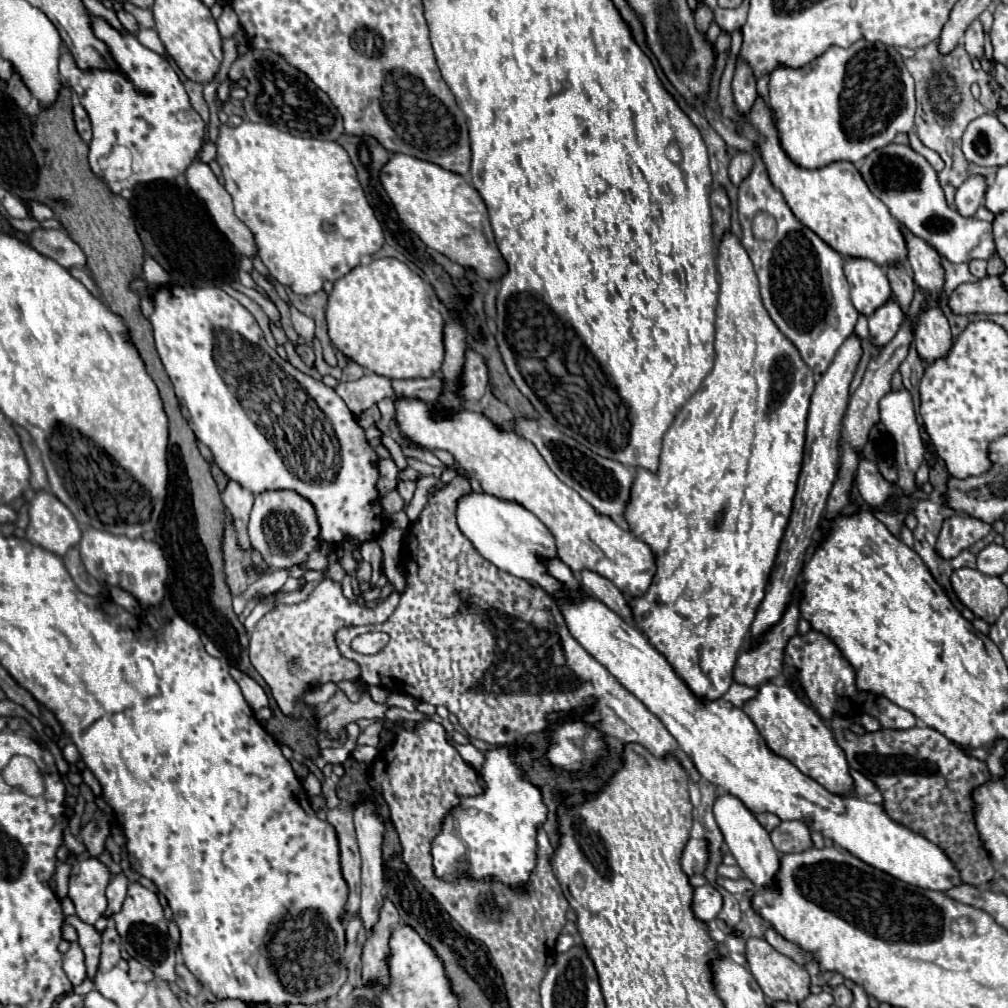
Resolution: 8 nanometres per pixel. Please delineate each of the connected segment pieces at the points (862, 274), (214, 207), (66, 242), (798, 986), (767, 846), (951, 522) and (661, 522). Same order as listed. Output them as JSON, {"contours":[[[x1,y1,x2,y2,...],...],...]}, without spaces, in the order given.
{"contours":[[[846,259,844,275,850,283,850,299,864,315,876,311,892,295,884,269,870,259]],[[194,161,186,169,186,185,206,203,208,213,212,215,216,227,226,235,226,239,246,257,256,255,254,237,250,235,250,229,234,215,232,199,228,191,218,183,212,169,202,163]],[[38,229,38,231,30,233,28,243,42,255,54,259,56,263,62,263,62,267,66,267,66,269,70,269,74,265,86,269,86,257,82,255,82,249,68,237,66,231]],[[748,937,746,939,746,953,744,953,746,961,748,961,748,969,754,975,756,983,760,985,760,989,764,991,766,997,772,999,786,999,792,1003,800,1003,810,995,810,977,808,973,796,965,790,957,778,953,774,947,768,945,766,939,758,939,758,937]],[[730,793,716,797,714,817,724,835,726,845,730,847,730,853,734,855,734,859,740,865,740,869,744,871,744,875,756,887,766,887,766,883,770,883,770,879,774,879,774,871,778,871,778,851,774,849,768,831,756,821,754,813,738,797,734,797]],[[952,515,942,523,936,549,944,559,952,559,962,549,968,549,970,545,986,537,990,531,992,531,992,523,968,515]],[[724,231,720,247,718,247,718,273,720,273,720,299,716,307,716,363,710,375,702,381,700,389,690,397,690,401,678,411,672,427,664,435,664,447,660,455,660,467,658,473,650,473,646,469,638,469,632,491,630,491,630,503,626,507,626,519,630,523,632,533,648,543,652,551,656,553,656,565,658,571,652,579,652,585,646,595,630,599,632,611,634,611,634,621,636,627,648,637,648,641,662,653,666,655,668,663,674,667,674,671,686,681,686,685,698,695,706,699,720,699,728,687,732,685,732,673,734,665,738,659,738,651,744,645,746,633,750,631,750,625,756,617,758,605,764,599,764,589,770,579,770,571,780,547,780,541,784,537,790,511,793,508,794,493,797,489,797,481,802,468,804,455,804,439,806,439,806,417,808,417,808,407,810,407,810,397,814,391,814,377,810,369,804,365,800,359,798,349,794,347,792,341,788,341,774,321,770,319,768,311,762,307,762,297,758,289,758,277,754,273,752,261,742,247,740,239,732,231]]]}

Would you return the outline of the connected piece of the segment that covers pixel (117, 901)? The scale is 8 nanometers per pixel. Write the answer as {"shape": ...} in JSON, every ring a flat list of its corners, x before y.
{"shape":[[118,873,110,879,108,889,106,889,106,897,108,897,108,911,106,915,112,915,114,911,120,911,124,897,126,897,126,889,128,889,128,879,124,873]]}

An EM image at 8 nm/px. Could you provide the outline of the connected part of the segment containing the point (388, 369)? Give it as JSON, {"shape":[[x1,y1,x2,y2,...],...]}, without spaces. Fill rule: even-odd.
{"shape":[[386,257,374,259,368,265,354,267,348,275,334,283,326,305,328,335,332,345,342,351,348,359,362,365,364,369,388,377,388,379,412,379,412,377,432,377,442,365,442,323,444,307,440,305,436,293,428,283,424,283,406,263]]}

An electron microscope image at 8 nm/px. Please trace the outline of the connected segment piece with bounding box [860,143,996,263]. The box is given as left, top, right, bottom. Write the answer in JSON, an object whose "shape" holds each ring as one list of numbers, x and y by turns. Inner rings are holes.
{"shape":[[890,143,882,149,872,151,862,169,860,169,866,185,870,187,870,191,890,209,892,217,896,217,900,223,904,223,914,235,926,239,932,247,936,247,936,251,944,257,948,257,952,263,968,263,972,259,988,259,996,253,996,243,994,243,994,235,992,235,992,223,988,221,980,221,976,217,962,217,958,211,952,211,950,207,946,207,946,199,942,195,942,187,938,187,938,177,936,171,932,169,932,165,918,155,916,151,910,149,910,145,896,145]]}

